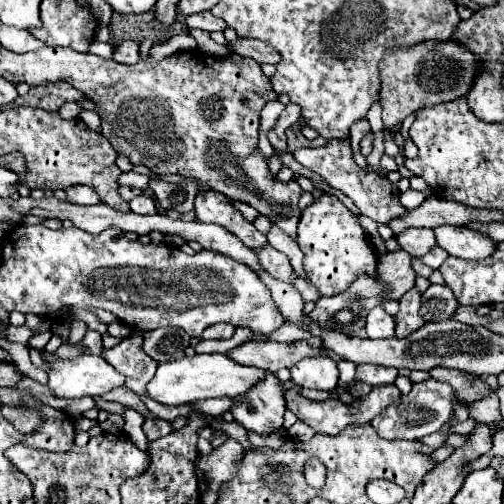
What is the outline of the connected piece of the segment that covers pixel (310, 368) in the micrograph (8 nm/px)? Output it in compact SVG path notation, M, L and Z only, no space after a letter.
M318 355L318 357L306 357L298 361L292 369L292 381L300 387L310 389L322 389L322 391L334 391L338 385L338 367L336 361Z

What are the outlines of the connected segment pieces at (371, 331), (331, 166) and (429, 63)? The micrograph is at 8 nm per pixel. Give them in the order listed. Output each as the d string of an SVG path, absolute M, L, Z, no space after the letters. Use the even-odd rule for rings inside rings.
M382 305L374 307L368 313L366 319L366 335L370 339L390 339L394 337L394 327L396 327L396 319L392 315L388 315Z
M332 139L332 141L328 141L326 147L318 147L318 149L296 149L294 159L298 163L302 163L304 167L312 169L314 173L318 173L330 187L334 187L334 189L342 191L344 195L348 195L354 201L354 205L360 209L360 213L374 219L376 223L386 223L394 217L400 217L406 211L398 201L398 197L400 197L398 187L388 181L384 171L360 169L354 163L348 139L346 141L334 141Z
M426 41L410 49L396 49L386 53L386 57L382 57L380 61L380 105L384 127L394 133L408 115L420 111L422 107L434 107L458 97L468 97L480 73L482 59L466 45L460 45L456 41Z

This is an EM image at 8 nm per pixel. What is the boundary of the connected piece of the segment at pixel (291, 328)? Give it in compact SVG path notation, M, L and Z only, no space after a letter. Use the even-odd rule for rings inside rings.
M284 323L280 329L268 333L268 335L260 335L264 341L280 341L280 343L294 343L294 341L308 341L310 345L316 348L322 347L322 341L310 335L308 331L298 329L292 323Z

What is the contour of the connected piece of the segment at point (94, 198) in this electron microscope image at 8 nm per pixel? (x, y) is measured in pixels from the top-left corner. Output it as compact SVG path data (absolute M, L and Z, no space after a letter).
M74 185L66 191L66 195L68 195L68 201L76 203L76 205L96 205L96 203L100 203L98 193L88 185Z

